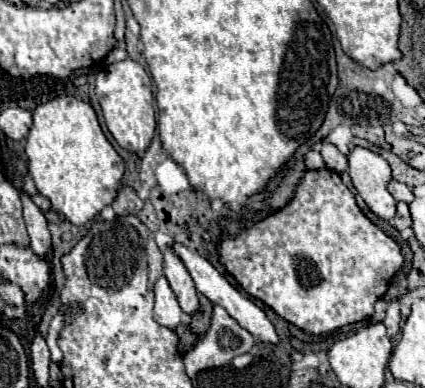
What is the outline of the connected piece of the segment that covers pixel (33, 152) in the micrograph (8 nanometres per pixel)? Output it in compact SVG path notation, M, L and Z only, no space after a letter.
M63 94L63 96L57 96L53 100L45 102L45 104L39 104L33 110L33 126L27 134L25 152L29 156L29 174L39 190L39 194L47 196L51 200L53 210L65 214L65 218L71 224L75 224L75 226L85 224L87 220L97 216L107 204L111 204L115 200L119 182L125 172L125 162L113 150L111 142L105 138L105 134L99 126L97 114L89 102L69 96L69 94Z

